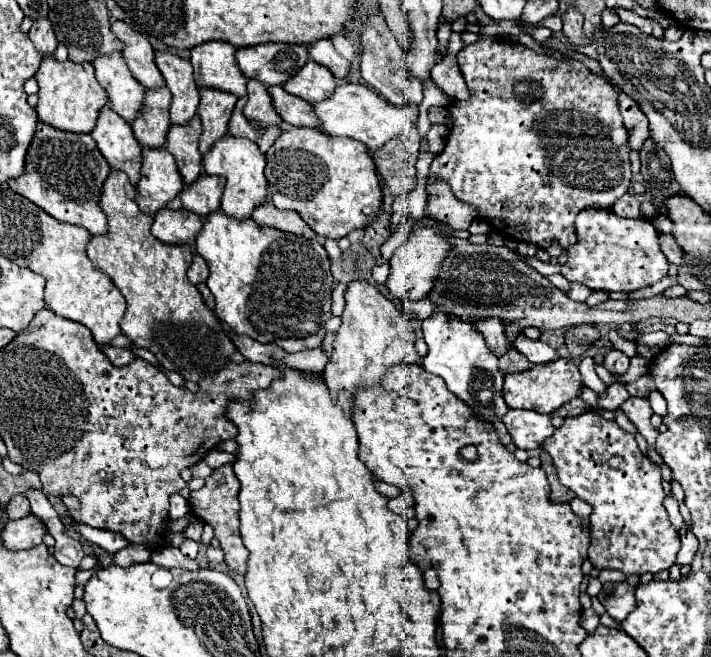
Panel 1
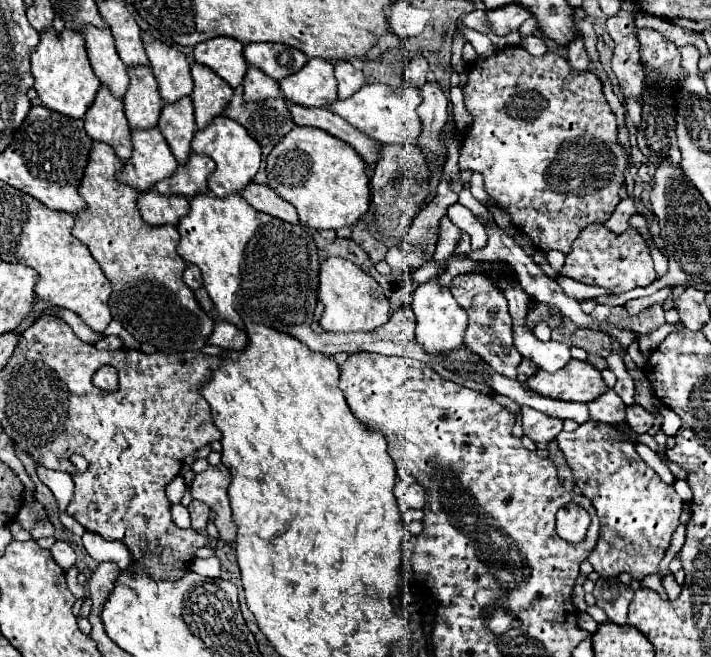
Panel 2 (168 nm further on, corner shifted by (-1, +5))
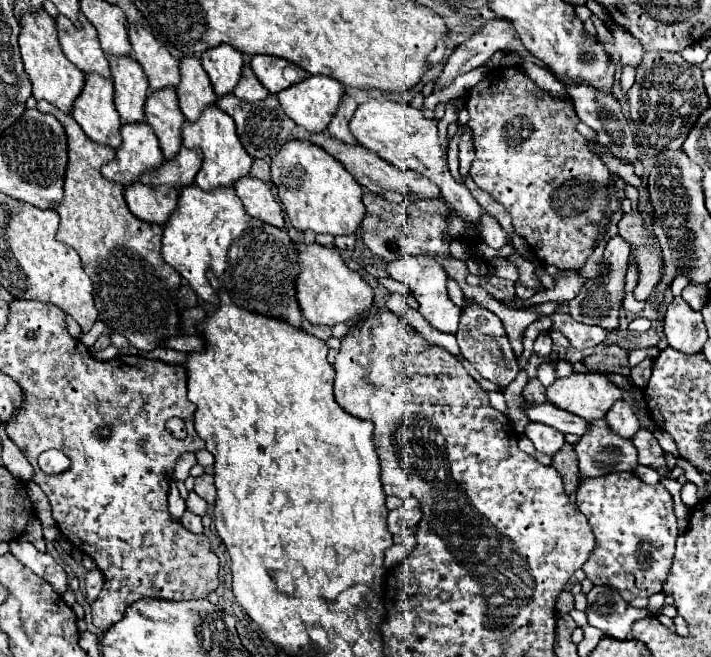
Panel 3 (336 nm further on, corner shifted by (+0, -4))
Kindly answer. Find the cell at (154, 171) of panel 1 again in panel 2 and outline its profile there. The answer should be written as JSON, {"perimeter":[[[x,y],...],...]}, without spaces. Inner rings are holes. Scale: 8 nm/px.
{"perimeter":[[[131,129],[133,139],[133,153],[123,163],[123,169],[117,171],[117,181],[127,183],[129,187],[135,187],[135,191],[147,191],[157,181],[165,179],[175,171],[177,161],[161,135],[161,131],[155,129]]]}

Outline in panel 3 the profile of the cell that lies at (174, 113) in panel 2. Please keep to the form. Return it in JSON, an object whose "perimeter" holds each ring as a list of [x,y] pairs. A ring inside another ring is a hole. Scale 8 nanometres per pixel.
{"perimeter":[[[174,88],[154,92],[146,100],[146,122],[158,136],[164,160],[172,160],[182,148],[182,126],[186,118],[180,112]]]}

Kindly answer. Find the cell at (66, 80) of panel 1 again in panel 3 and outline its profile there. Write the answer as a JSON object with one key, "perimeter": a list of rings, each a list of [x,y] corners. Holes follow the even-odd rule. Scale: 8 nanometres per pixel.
{"perimeter":[[[44,10],[34,14],[24,14],[22,20],[22,34],[20,34],[20,52],[24,60],[24,68],[28,72],[28,78],[32,80],[32,96],[36,100],[46,100],[60,108],[62,112],[70,114],[74,108],[74,100],[78,100],[78,94],[82,92],[86,76],[80,68],[76,68],[62,52],[60,40],[58,40],[58,28],[52,16],[48,16]]]}

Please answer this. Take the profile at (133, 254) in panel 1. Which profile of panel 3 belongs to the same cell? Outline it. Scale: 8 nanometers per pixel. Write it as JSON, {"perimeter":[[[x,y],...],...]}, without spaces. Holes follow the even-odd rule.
{"perimeter":[[[46,100],[38,102],[36,106],[44,114],[56,116],[68,134],[68,168],[66,168],[66,184],[64,184],[64,200],[58,204],[56,212],[60,214],[60,228],[58,228],[58,240],[62,244],[68,244],[74,248],[82,260],[84,272],[94,280],[94,300],[96,300],[96,310],[98,310],[98,320],[108,324],[112,332],[118,332],[130,340],[134,348],[140,352],[152,352],[154,348],[160,348],[164,340],[170,336],[180,336],[180,310],[168,298],[168,290],[174,290],[180,286],[182,276],[162,260],[162,226],[158,224],[146,224],[138,220],[126,206],[124,200],[124,188],[120,184],[108,182],[102,178],[102,166],[114,160],[114,150],[110,146],[100,146],[94,144],[82,128],[76,124],[76,120],[48,104]]]}

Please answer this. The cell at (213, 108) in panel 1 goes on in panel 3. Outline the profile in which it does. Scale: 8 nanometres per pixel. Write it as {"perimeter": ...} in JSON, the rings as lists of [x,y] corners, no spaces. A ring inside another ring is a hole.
{"perimeter":[[[194,56],[184,58],[180,62],[180,74],[182,74],[182,82],[176,88],[180,110],[188,122],[196,122],[200,114],[218,100],[218,96],[198,58]]]}

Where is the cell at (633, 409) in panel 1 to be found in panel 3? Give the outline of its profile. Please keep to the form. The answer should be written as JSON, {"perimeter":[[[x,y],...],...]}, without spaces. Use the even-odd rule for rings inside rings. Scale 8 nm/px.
{"perimeter":[[[640,428],[634,436],[632,442],[638,450],[638,462],[652,466],[654,470],[658,470],[660,474],[668,476],[668,466],[666,466],[666,458],[664,458],[664,450],[660,448],[658,440],[654,438],[654,434],[646,428]]]}

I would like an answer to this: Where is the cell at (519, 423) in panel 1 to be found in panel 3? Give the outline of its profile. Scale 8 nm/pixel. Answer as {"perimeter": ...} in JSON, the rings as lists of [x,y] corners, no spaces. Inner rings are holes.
{"perimeter":[[[528,422],[524,434],[534,442],[536,450],[542,454],[556,454],[564,446],[564,434],[546,424]]]}

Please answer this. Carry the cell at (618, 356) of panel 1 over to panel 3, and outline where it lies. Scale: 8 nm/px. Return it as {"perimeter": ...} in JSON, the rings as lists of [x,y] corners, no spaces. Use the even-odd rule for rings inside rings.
{"perimeter":[[[618,400],[618,402],[608,410],[606,420],[608,420],[610,428],[612,428],[616,434],[624,436],[624,438],[632,438],[634,432],[640,428],[640,422],[638,422],[638,418],[636,418],[634,412],[632,412],[630,402],[626,402],[626,400]]]}

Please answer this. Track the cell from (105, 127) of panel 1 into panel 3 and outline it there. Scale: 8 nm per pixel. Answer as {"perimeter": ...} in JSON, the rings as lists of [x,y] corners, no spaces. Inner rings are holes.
{"perimeter":[[[86,74],[86,86],[74,102],[72,116],[92,142],[110,146],[114,150],[122,146],[122,122],[114,108],[112,80],[96,74]]]}

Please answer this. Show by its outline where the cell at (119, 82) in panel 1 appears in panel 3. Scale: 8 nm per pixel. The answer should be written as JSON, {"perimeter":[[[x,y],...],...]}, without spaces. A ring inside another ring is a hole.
{"perimeter":[[[80,14],[82,28],[76,28],[66,16],[58,16],[58,38],[66,58],[76,64],[84,74],[96,72],[104,78],[110,78],[110,64],[106,54],[100,48],[98,34],[94,26]]]}

